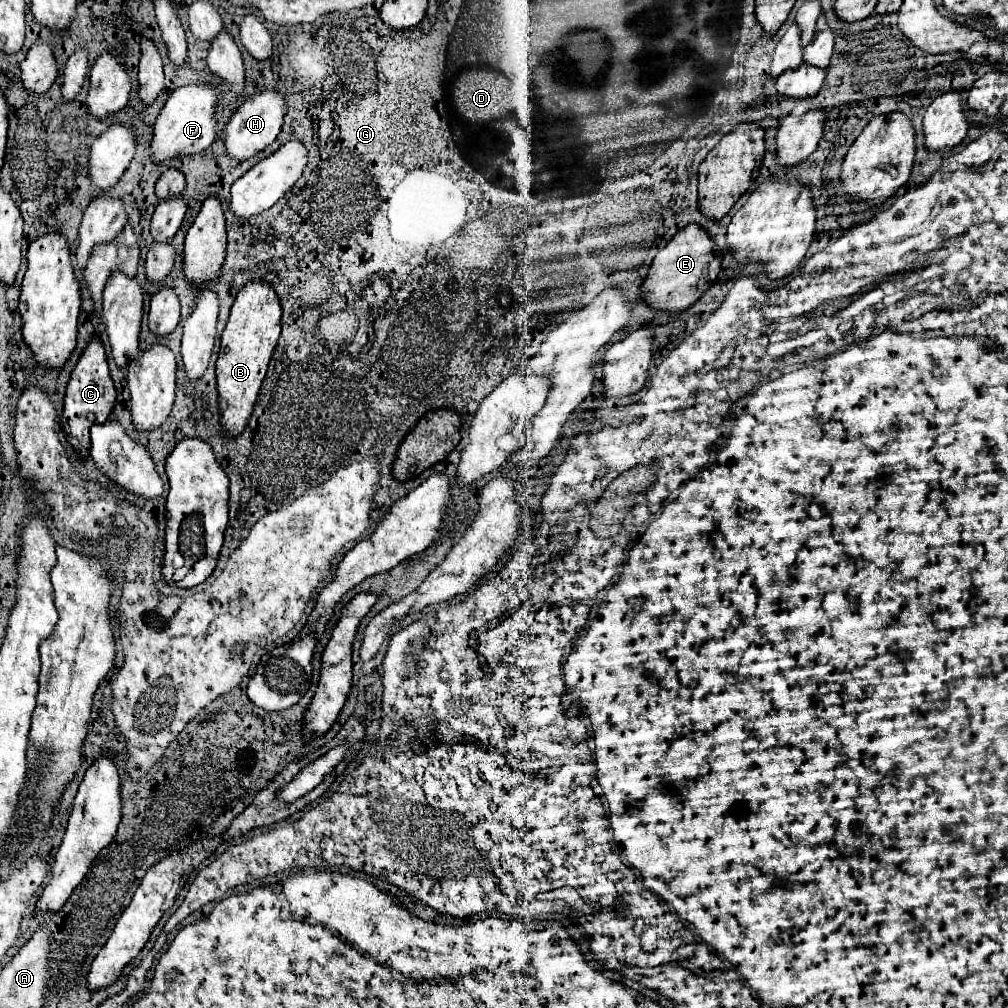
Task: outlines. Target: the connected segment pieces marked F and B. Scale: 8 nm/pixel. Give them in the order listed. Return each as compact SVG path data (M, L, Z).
M210 83L184 85L176 89L156 119L152 137L152 159L156 163L164 163L176 155L192 155L210 147L218 137L216 107L220 105L220 101L222 101L222 91Z
M252 281L244 285L230 309L226 329L220 339L220 353L216 361L216 379L220 395L222 425L228 435L238 435L254 409L260 385L264 381L268 361L280 337L280 299L268 281Z

